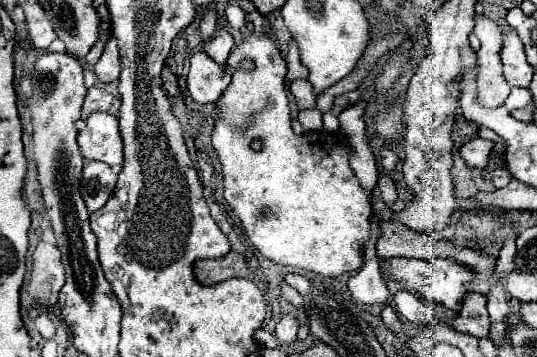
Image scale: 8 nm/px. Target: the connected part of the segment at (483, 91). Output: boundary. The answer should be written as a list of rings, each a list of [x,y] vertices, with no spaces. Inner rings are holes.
[[[476,16],[474,34],[482,42],[482,56],[478,56],[476,68],[476,102],[484,108],[498,108],[504,104],[510,88],[502,76],[500,48],[502,48],[502,30],[488,16]]]

